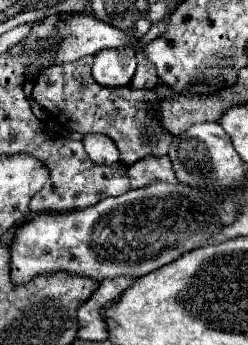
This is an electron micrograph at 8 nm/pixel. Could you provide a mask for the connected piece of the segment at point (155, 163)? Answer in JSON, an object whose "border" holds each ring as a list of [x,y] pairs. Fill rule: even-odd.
{"border":[[[169,156],[137,160],[135,164],[127,166],[127,176],[131,180],[131,188],[143,188],[155,180],[165,180],[171,184],[175,184],[177,180]]]}

